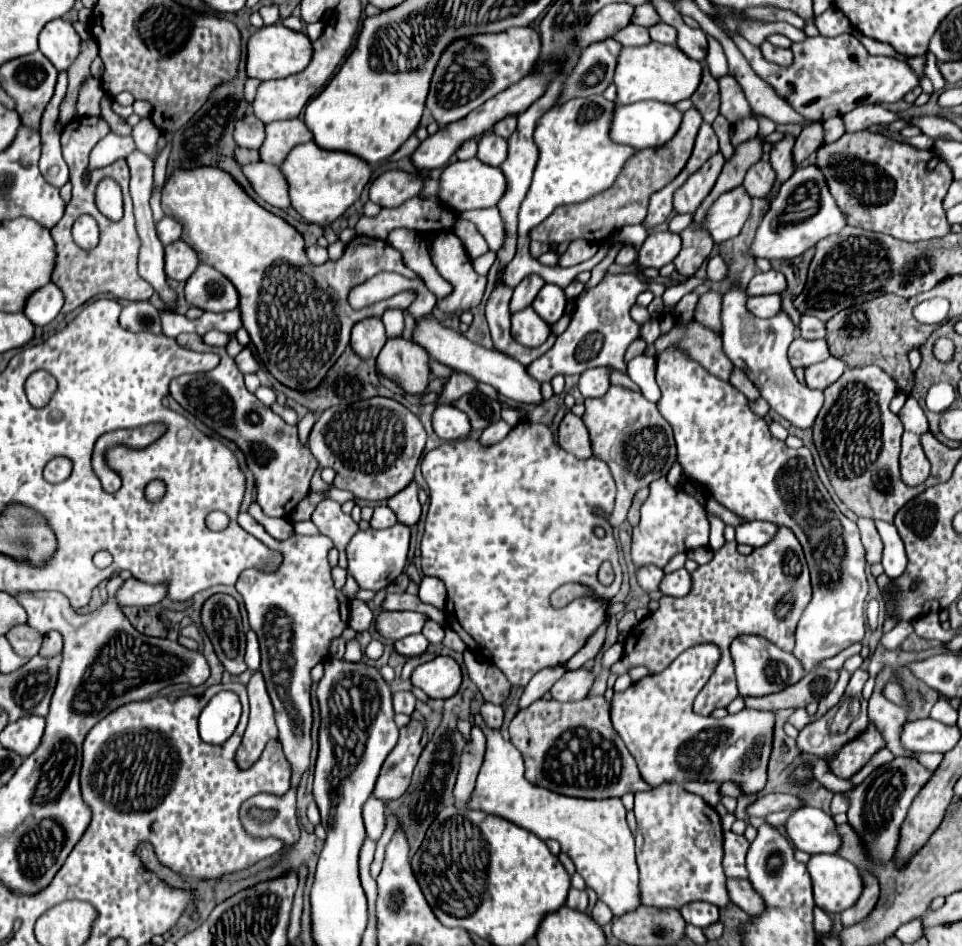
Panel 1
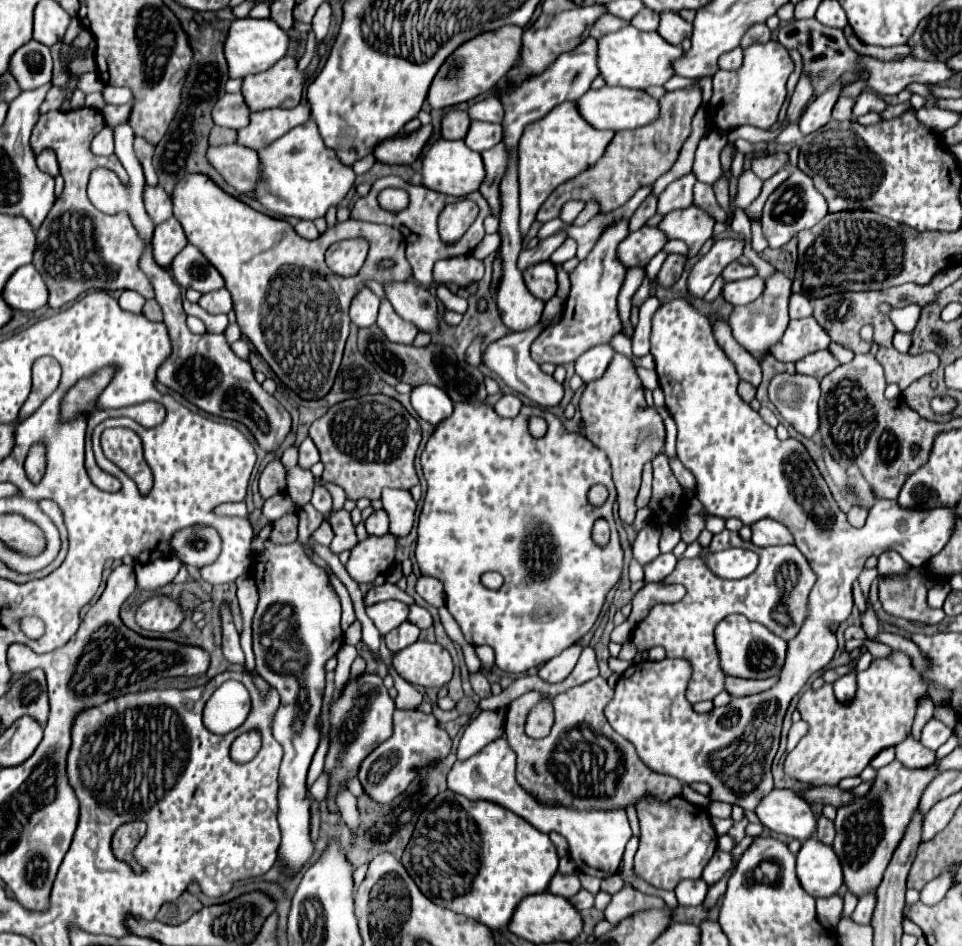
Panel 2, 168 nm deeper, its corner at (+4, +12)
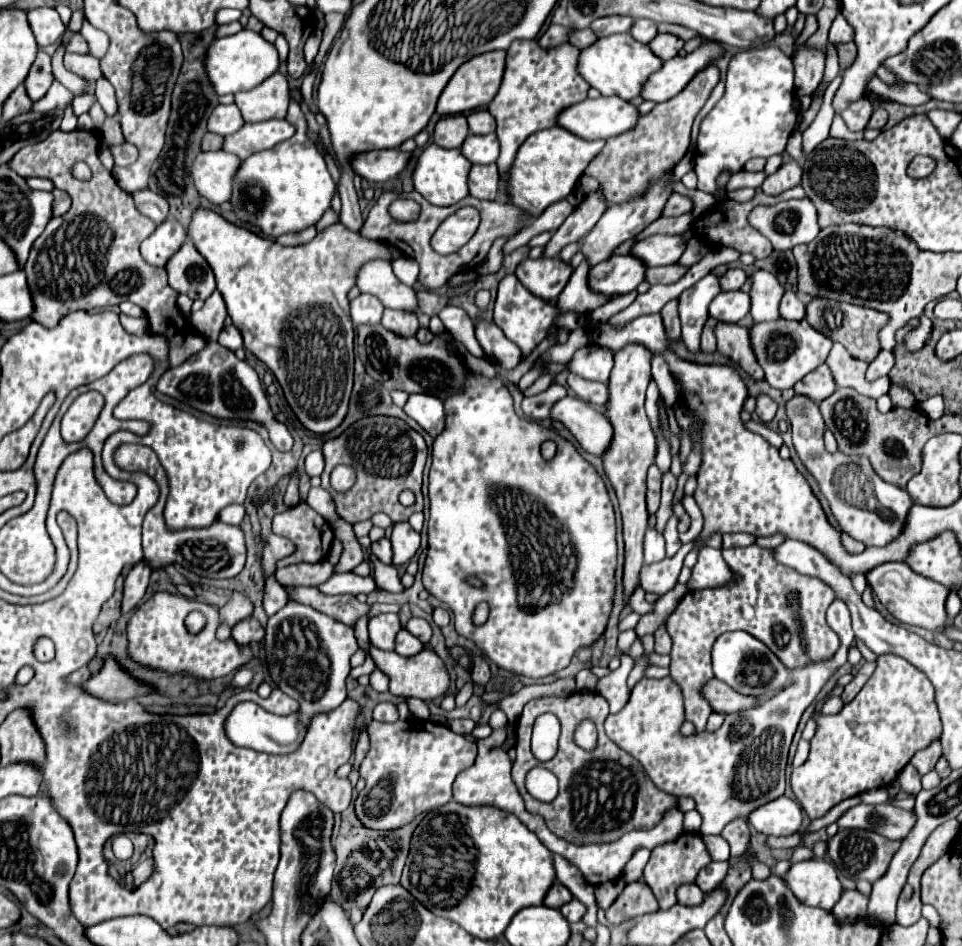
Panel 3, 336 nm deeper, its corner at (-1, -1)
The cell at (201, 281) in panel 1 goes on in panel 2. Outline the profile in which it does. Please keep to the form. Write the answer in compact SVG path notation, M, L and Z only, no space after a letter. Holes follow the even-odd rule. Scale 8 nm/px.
M186 245L172 261L172 277L184 289L196 289L200 293L218 291L224 287L224 279L218 269L194 247Z

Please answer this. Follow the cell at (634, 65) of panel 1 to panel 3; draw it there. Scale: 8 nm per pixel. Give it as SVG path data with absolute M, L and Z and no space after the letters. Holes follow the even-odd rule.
M629 32L599 38L597 44L591 44L589 48L581 48L579 56L579 72L589 82L589 86L597 88L603 96L619 96L623 100L631 100L641 94L641 88L645 80L661 68L661 60L649 50L647 44L637 42Z

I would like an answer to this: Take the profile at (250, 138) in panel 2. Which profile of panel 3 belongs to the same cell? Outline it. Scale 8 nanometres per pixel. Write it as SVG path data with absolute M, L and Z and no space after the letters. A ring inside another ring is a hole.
M265 120L257 124L245 124L233 136L223 140L223 150L245 160L247 156L273 148L279 142L289 140L295 134L295 128L287 120Z

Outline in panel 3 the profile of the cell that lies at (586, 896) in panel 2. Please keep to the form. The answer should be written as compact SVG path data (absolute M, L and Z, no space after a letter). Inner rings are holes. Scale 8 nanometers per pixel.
M573 898L569 904L563 904L559 912L567 918L567 922L579 922L585 914L585 906L577 898Z

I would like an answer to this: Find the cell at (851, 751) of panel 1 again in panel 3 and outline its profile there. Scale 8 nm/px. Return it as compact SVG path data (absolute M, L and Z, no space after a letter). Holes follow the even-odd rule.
M893 654L877 658L877 666L868 682L851 702L843 706L839 714L821 716L817 712L813 718L817 720L817 734L811 740L809 758L803 766L791 772L793 794L811 820L821 818L841 800L893 784L915 752L941 738L941 720L933 698L933 684L925 678L925 674L913 668L913 664Z

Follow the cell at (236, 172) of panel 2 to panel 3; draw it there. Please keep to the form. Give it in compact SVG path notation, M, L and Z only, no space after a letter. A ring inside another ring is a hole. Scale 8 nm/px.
M223 150L199 152L191 166L191 176L197 192L213 204L223 204L231 198L231 184L241 160Z

